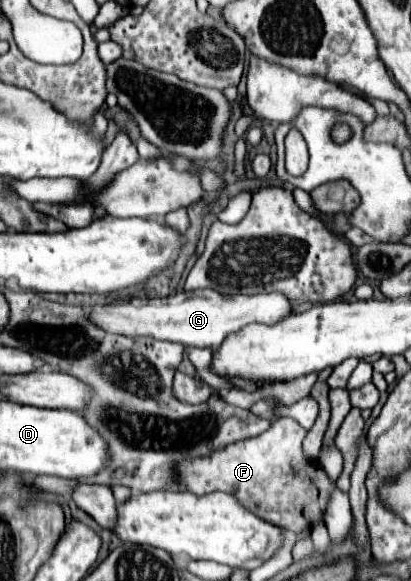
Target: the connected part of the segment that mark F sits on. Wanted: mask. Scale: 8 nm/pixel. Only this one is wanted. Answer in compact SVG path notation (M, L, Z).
M281 417L263 435L233 443L233 447L225 447L225 451L209 455L209 459L193 459L193 463L185 463L185 487L195 495L209 495L215 491L231 493L241 503L245 503L245 507L249 507L249 511L253 511L257 517L297 535L311 533L317 525L325 523L325 511L335 485L327 477L323 465L319 461L307 459L307 455L303 453L305 435L307 431L297 421L293 421L291 417Z

